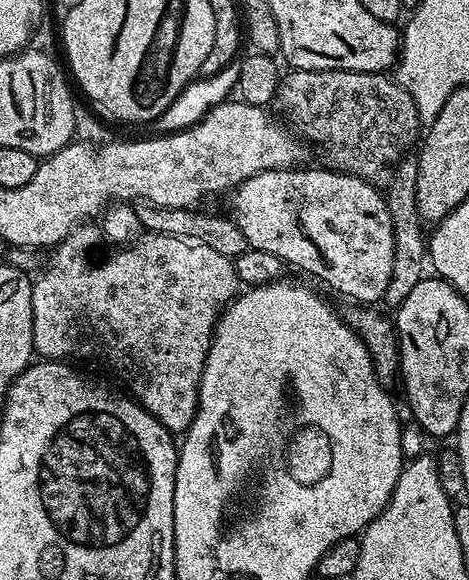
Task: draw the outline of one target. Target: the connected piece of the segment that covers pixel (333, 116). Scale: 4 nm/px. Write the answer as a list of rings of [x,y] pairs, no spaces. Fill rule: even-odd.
[[[295,69],[287,74],[281,78],[276,105],[282,108],[281,116],[292,126],[293,132],[307,142],[310,140],[322,152],[326,160],[323,162],[329,168],[363,177],[371,183],[389,182],[390,174],[415,148],[420,137],[420,122],[412,95],[386,73]]]

